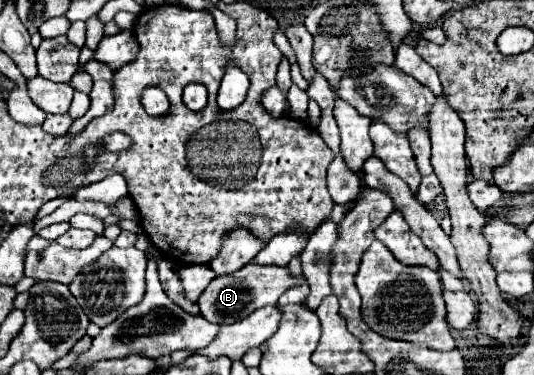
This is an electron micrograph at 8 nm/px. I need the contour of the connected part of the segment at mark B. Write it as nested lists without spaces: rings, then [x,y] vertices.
[[[249,263],[243,269],[215,277],[207,289],[199,297],[201,315],[209,319],[211,323],[223,325],[223,323],[237,323],[237,319],[245,319],[245,315],[251,315],[255,309],[261,309],[265,305],[277,305],[277,299],[293,285],[293,275],[289,275],[287,267],[277,265],[257,265]]]

